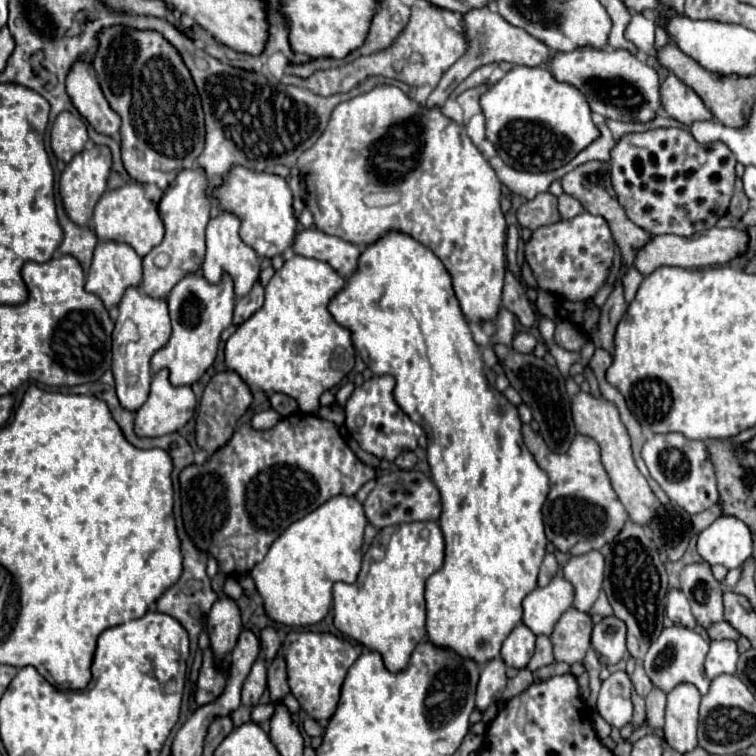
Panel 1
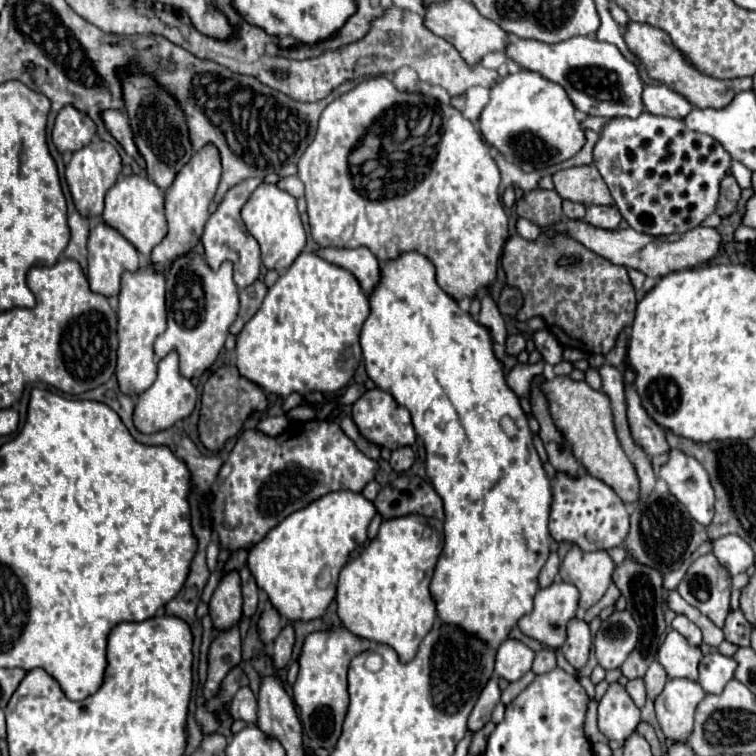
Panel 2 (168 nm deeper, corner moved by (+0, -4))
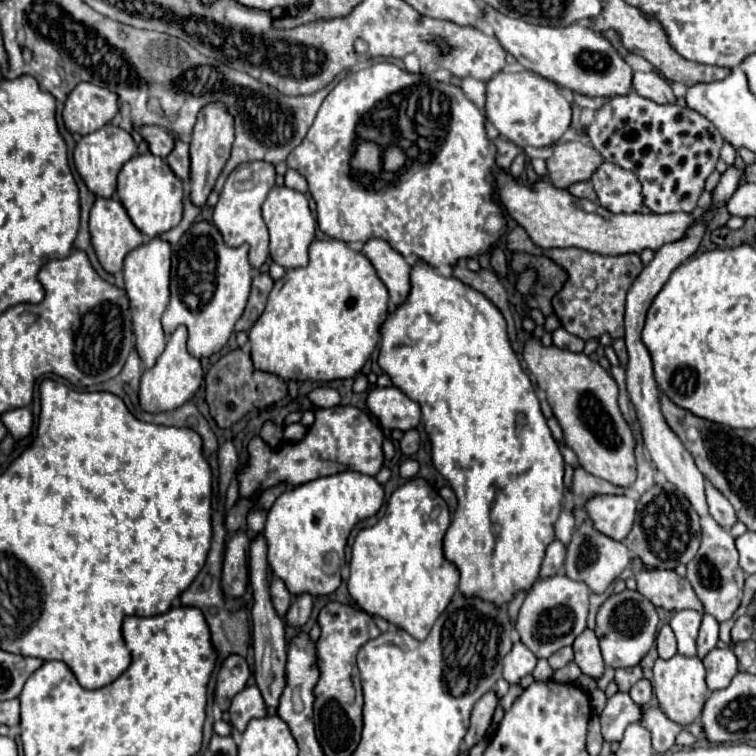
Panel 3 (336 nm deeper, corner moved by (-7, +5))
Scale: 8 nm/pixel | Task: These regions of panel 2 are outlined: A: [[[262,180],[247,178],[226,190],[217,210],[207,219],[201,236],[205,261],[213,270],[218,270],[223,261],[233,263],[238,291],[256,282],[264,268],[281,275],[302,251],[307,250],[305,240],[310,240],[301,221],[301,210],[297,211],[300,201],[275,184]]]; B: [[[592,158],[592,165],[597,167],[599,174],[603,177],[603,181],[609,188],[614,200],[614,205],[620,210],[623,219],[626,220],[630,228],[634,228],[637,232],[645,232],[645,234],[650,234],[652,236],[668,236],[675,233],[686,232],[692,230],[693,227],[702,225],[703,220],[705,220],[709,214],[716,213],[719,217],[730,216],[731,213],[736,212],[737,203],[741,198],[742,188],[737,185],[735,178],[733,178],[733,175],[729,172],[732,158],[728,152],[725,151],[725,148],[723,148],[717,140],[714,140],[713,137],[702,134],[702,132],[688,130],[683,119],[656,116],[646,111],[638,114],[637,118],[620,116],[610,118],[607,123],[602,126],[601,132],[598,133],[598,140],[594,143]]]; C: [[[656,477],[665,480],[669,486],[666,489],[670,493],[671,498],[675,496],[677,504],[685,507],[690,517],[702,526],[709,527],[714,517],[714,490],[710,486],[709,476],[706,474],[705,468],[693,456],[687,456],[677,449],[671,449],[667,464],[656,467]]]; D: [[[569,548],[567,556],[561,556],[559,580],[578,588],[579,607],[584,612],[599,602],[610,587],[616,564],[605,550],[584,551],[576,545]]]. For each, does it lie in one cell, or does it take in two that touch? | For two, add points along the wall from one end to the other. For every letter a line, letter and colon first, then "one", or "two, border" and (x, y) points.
A: two, border (262, 181), (252, 192), (242, 207), (240, 214), (246, 229), (259, 246), (263, 268)
B: two, border (729, 172), (720, 180), (719, 193), (714, 205), (715, 212)
C: one
D: one

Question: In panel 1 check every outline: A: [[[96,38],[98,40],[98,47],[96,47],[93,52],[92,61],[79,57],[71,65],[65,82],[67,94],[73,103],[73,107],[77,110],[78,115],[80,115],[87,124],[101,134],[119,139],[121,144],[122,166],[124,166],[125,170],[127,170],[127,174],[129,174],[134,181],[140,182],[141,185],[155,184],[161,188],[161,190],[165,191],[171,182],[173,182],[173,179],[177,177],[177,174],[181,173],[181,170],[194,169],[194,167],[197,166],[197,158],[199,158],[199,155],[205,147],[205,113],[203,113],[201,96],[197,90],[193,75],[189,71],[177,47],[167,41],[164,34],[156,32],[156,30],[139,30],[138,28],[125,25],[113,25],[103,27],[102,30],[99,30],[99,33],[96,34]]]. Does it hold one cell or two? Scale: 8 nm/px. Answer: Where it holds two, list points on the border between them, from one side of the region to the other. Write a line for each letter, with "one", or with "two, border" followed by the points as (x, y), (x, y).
A: two, border (90, 61), (101, 93), (108, 106), (120, 119), (117, 137)

